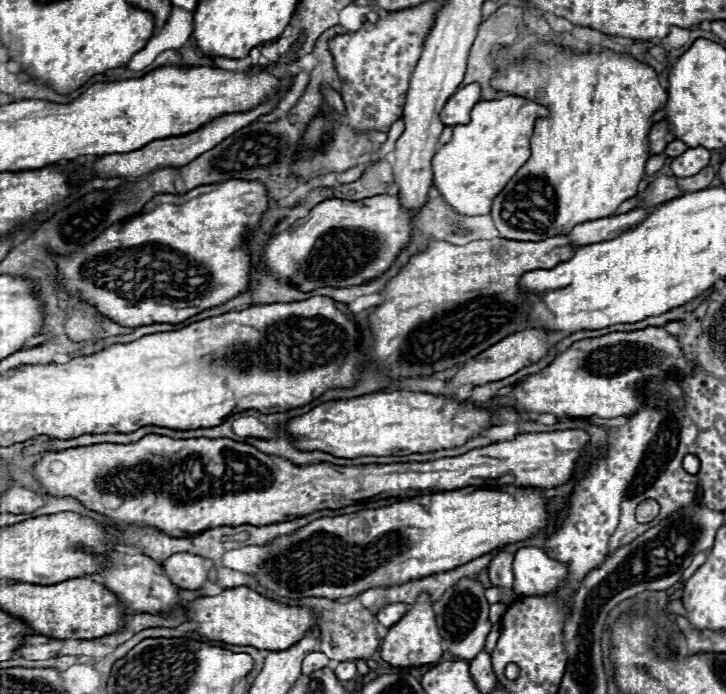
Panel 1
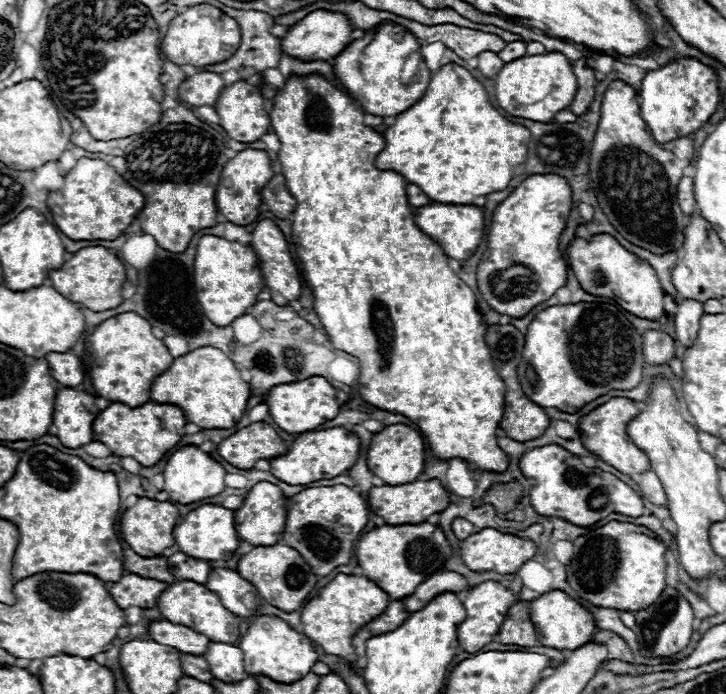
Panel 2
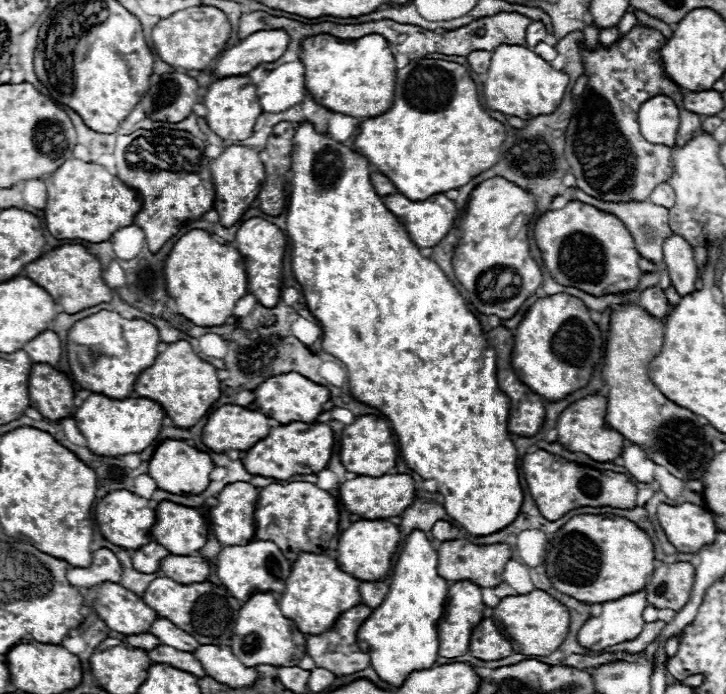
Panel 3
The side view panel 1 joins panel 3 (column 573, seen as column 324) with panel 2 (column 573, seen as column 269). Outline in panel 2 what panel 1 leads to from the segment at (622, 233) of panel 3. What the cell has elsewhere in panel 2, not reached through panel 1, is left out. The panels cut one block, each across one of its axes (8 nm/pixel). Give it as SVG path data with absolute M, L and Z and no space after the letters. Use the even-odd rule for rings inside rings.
M598 234L592 236L592 240L582 240L576 238L568 246L568 264L578 278L580 286L592 294L592 296L606 296L606 298L620 298L630 304L630 312L638 318L644 320L660 320L664 316L662 300L664 300L664 290L658 282L656 272L646 260L640 260L636 254L628 252L618 244L616 238L608 234Z

